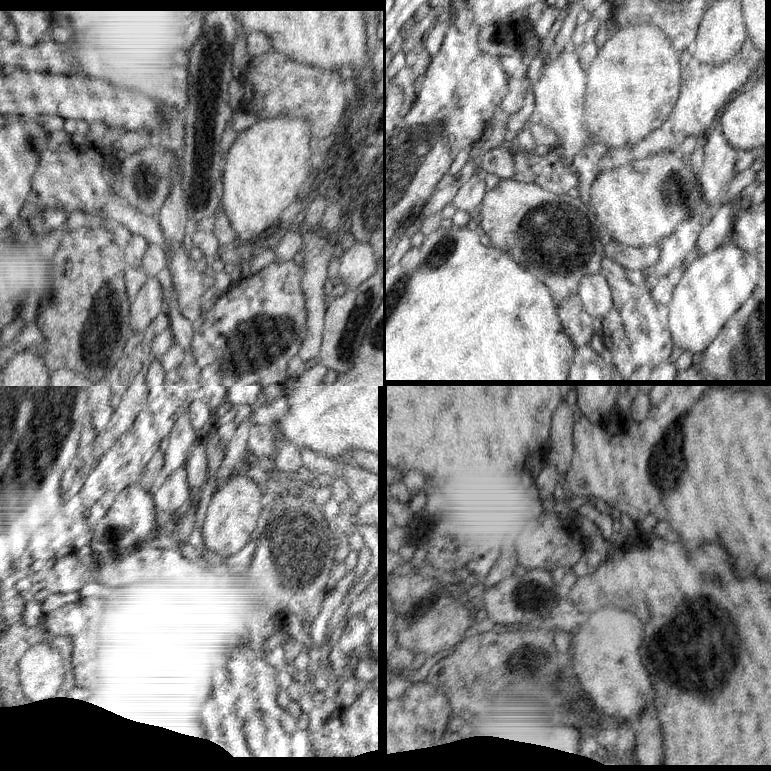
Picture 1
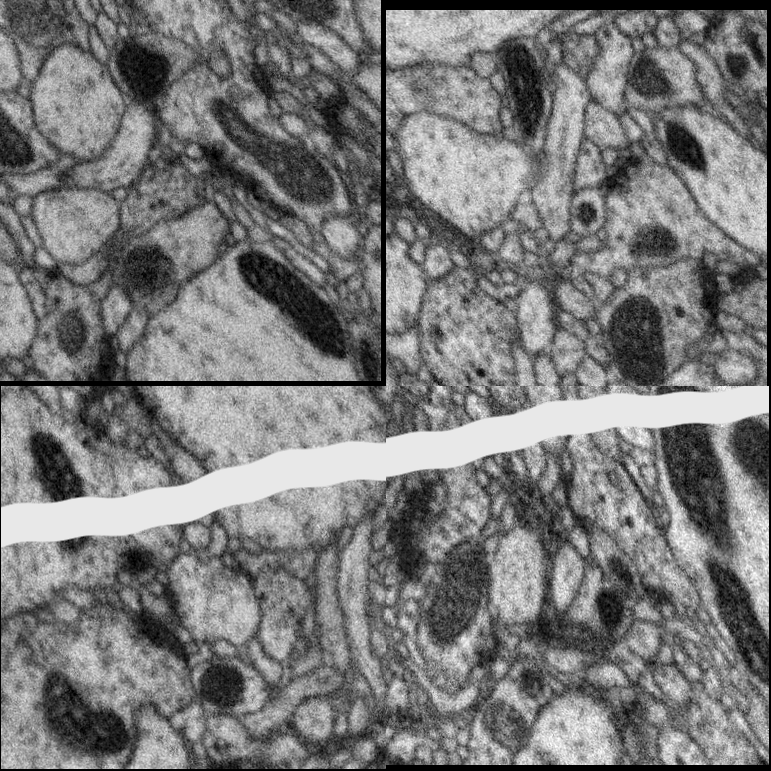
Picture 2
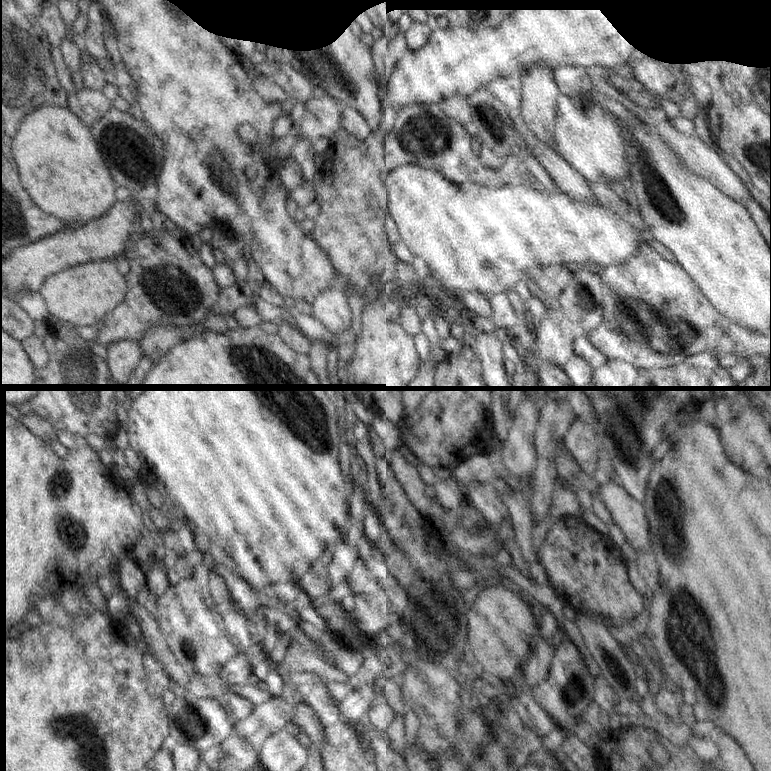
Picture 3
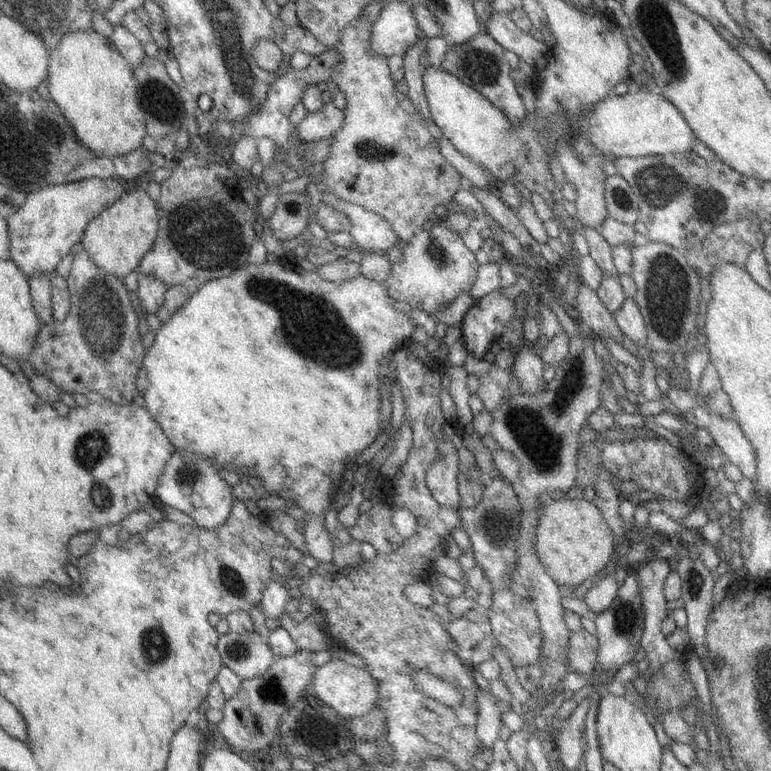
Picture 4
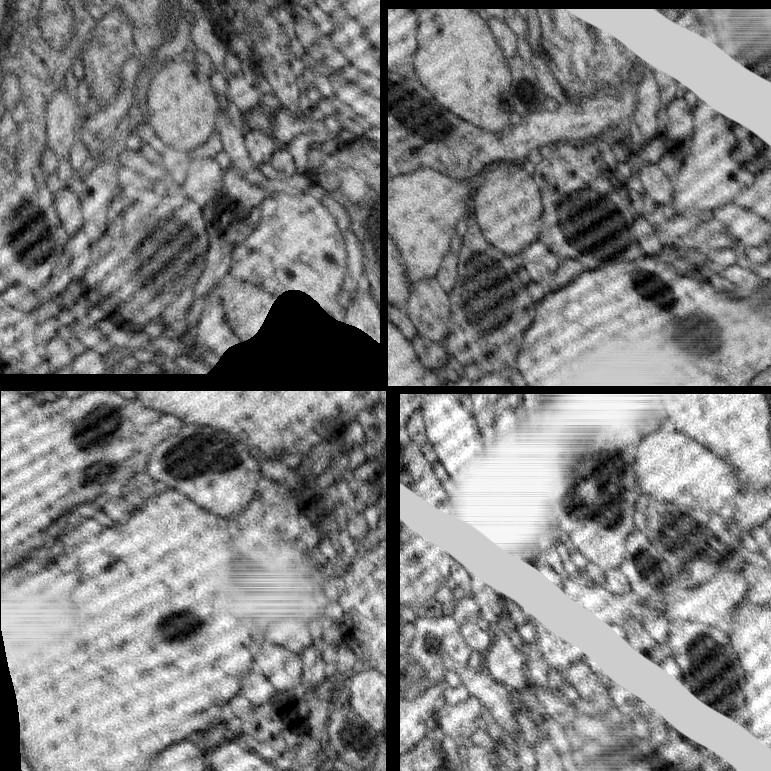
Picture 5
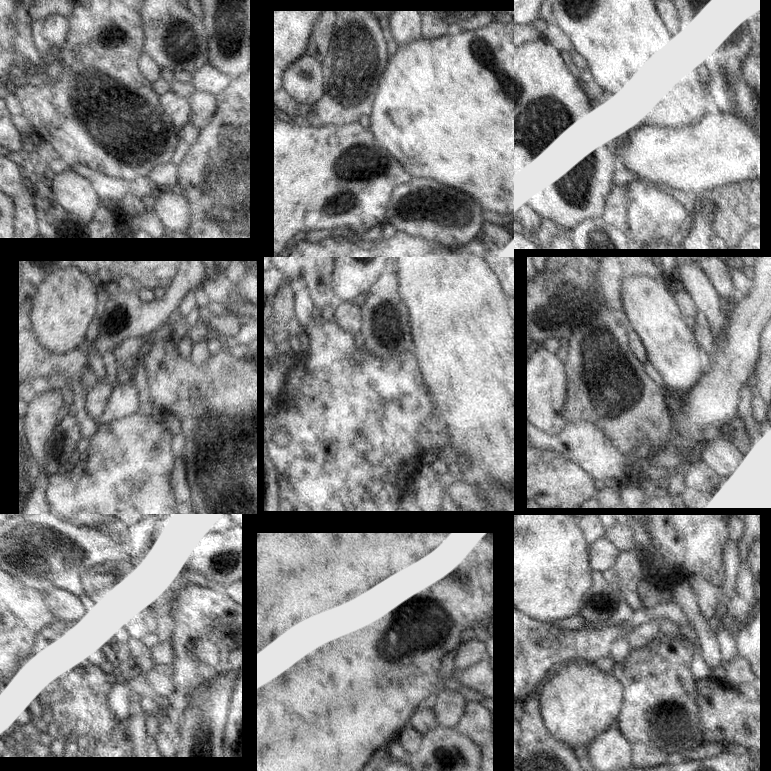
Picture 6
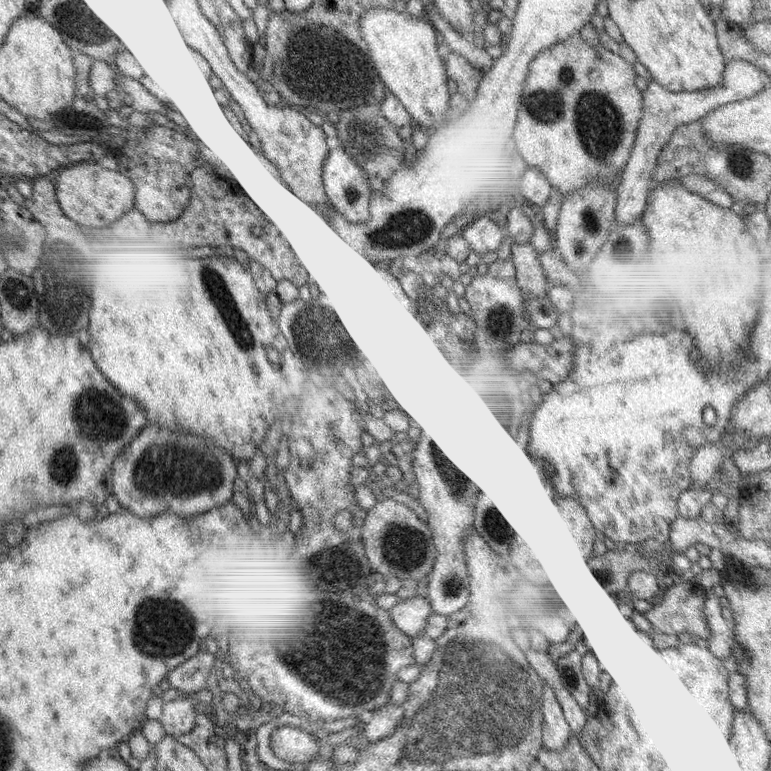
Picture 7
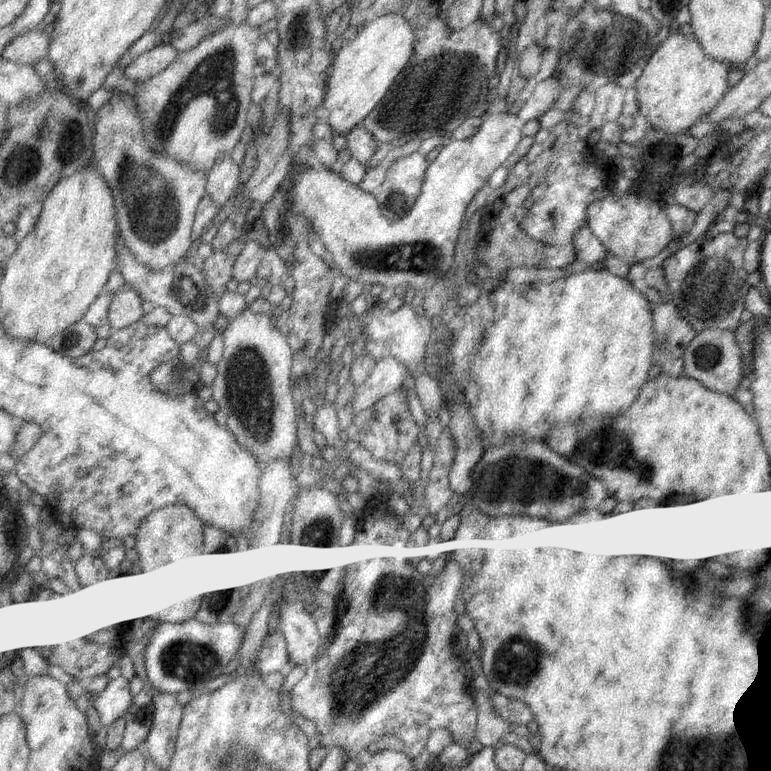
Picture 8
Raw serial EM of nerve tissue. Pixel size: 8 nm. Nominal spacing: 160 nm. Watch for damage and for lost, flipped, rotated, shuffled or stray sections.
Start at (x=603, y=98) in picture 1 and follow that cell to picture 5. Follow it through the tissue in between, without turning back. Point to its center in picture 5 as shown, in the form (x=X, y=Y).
(x=458, y=61)

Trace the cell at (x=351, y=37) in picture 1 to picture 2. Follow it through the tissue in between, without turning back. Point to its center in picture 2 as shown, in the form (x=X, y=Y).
(x=421, y=22)

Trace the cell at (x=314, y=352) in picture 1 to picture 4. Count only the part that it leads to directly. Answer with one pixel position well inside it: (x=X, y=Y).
(x=434, y=269)

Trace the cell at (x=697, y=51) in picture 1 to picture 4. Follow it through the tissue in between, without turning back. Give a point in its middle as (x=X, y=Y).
(x=18, y=60)

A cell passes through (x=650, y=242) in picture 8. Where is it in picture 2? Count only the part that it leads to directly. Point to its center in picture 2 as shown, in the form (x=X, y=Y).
(x=77, y=223)

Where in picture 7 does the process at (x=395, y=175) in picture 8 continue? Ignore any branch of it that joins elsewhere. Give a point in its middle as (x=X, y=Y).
(x=346, y=188)

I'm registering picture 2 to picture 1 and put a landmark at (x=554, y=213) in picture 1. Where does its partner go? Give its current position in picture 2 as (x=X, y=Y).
(x=154, y=248)

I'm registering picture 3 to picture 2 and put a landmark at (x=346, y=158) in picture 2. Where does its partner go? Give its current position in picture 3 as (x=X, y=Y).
(x=353, y=240)

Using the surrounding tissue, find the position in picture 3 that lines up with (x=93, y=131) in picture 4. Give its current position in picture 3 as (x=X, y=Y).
(x=56, y=185)

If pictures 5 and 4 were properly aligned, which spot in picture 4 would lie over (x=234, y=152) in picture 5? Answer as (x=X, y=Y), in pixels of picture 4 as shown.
(x=630, y=584)

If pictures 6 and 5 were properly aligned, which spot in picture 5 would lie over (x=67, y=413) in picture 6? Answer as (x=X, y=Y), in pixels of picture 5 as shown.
(x=227, y=190)

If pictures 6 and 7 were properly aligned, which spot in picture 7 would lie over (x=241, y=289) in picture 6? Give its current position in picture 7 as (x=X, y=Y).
(x=744, y=549)

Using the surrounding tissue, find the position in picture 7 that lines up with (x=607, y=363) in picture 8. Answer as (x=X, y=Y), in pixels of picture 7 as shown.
(x=117, y=316)

